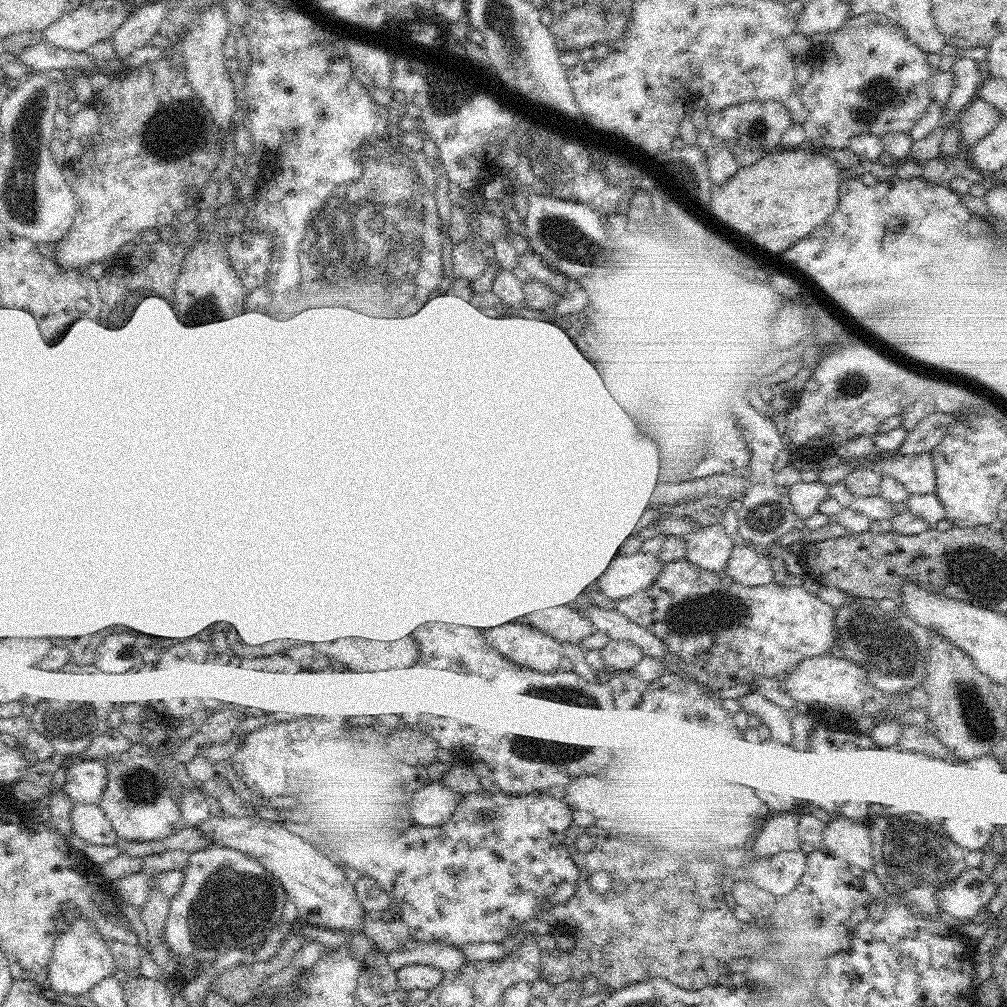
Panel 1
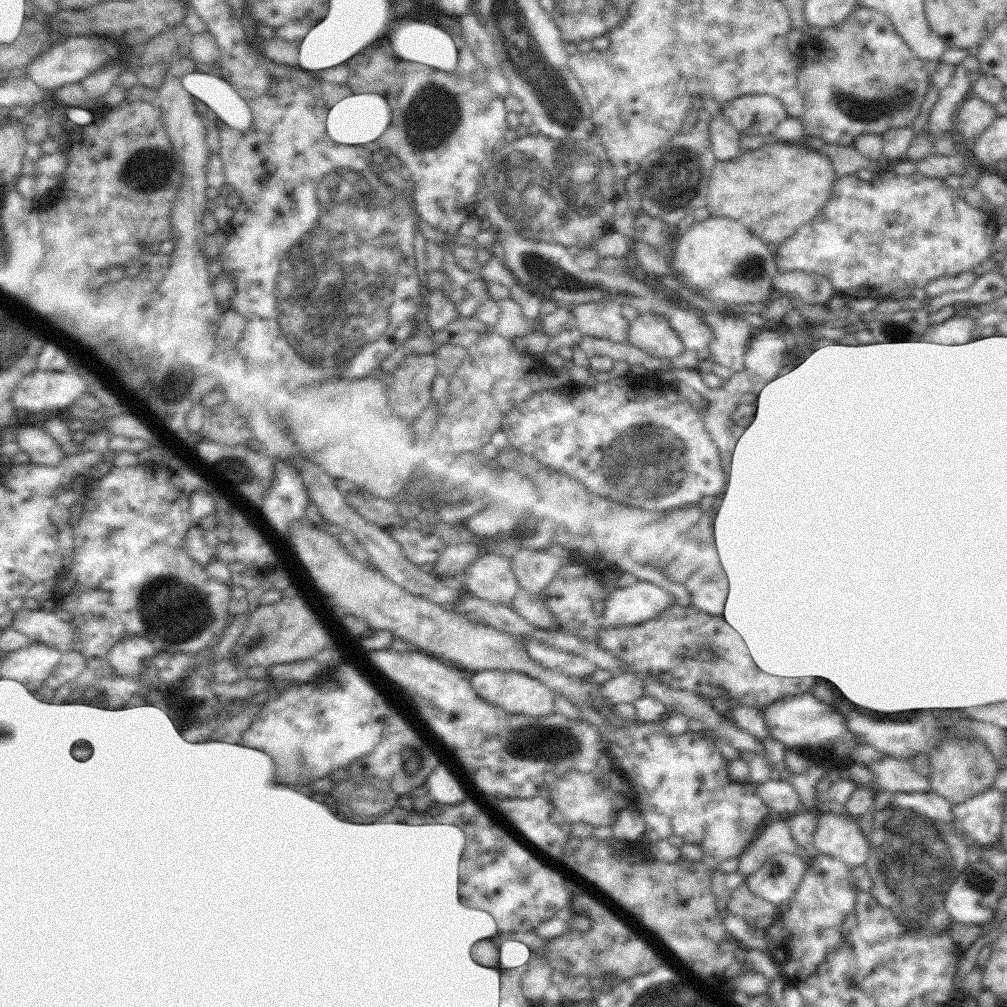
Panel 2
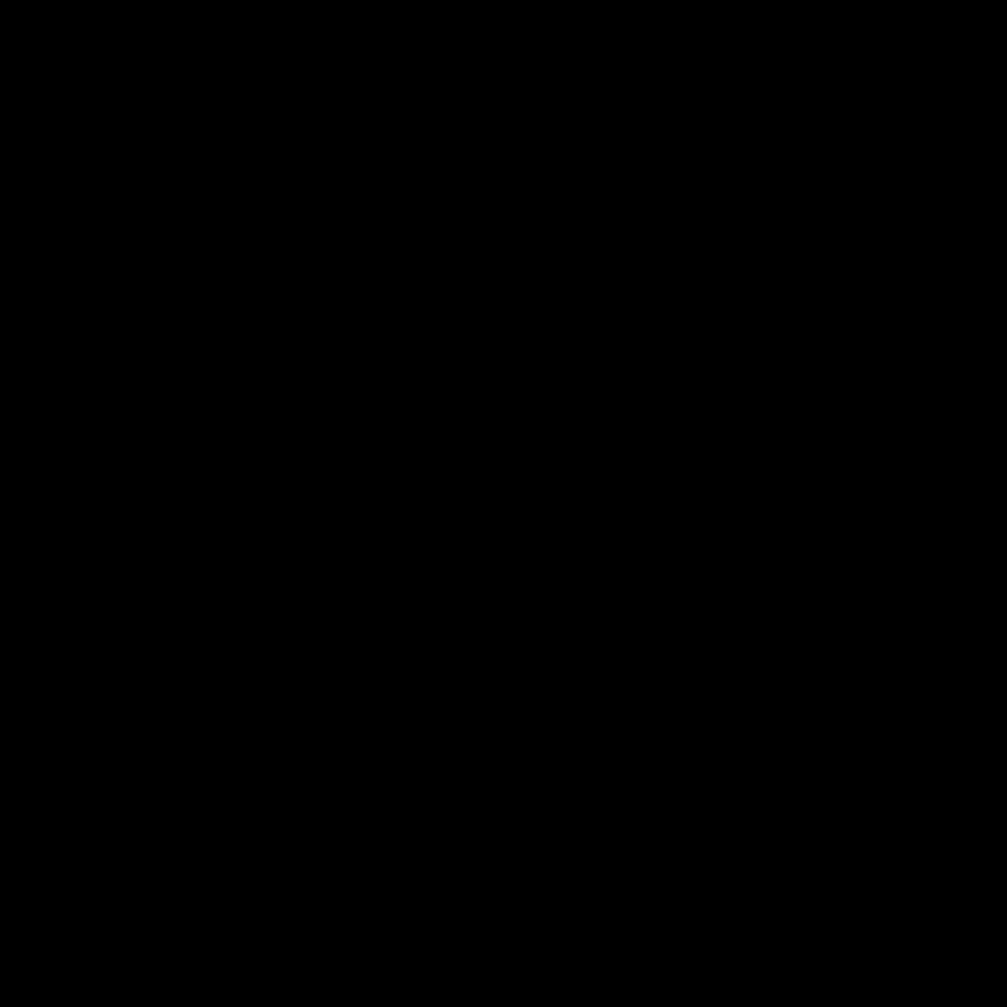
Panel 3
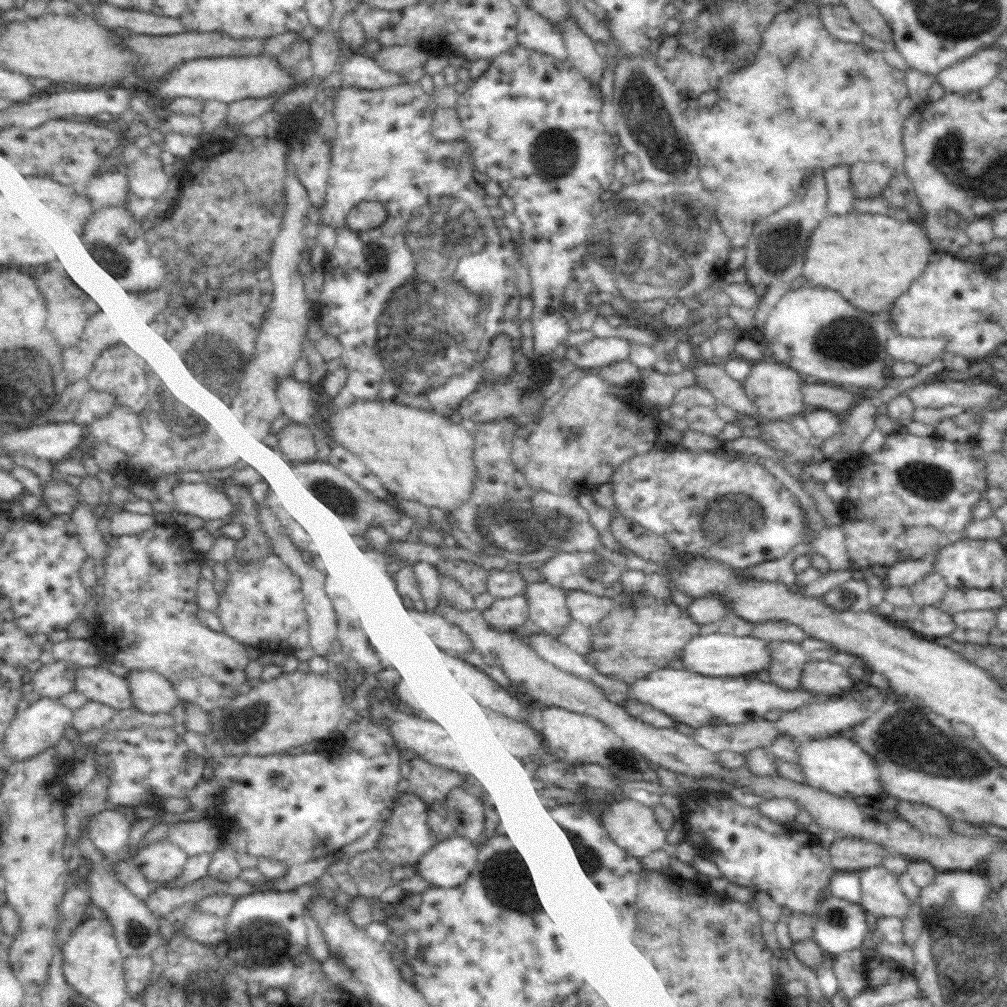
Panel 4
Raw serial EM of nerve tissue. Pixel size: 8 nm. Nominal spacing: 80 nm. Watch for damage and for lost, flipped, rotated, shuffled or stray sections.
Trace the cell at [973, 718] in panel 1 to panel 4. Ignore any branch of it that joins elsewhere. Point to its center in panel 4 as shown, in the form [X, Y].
[1002, 866]

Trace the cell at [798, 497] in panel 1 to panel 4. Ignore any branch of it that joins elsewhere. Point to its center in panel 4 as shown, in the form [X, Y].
[906, 573]

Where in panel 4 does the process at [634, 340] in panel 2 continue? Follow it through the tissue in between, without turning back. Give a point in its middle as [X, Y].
[777, 390]

